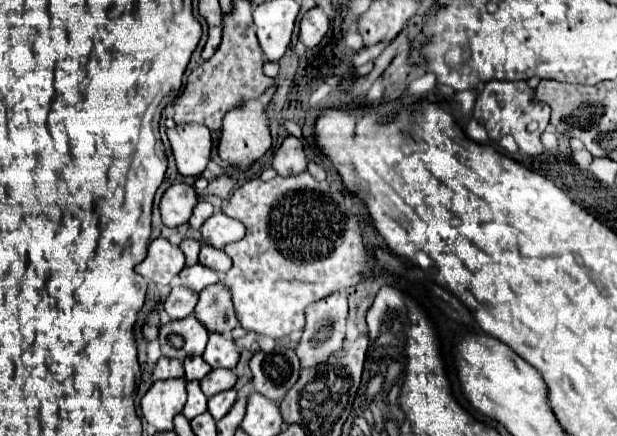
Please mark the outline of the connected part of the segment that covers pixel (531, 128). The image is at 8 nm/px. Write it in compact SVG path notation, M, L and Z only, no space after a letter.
M492 80L492 82L486 82L482 94L478 94L472 116L488 130L490 140L500 140L502 136L512 134L520 150L524 150L528 156L540 156L544 152L540 136L548 126L550 108L544 104L532 102L532 96L534 96L534 90L526 82Z

